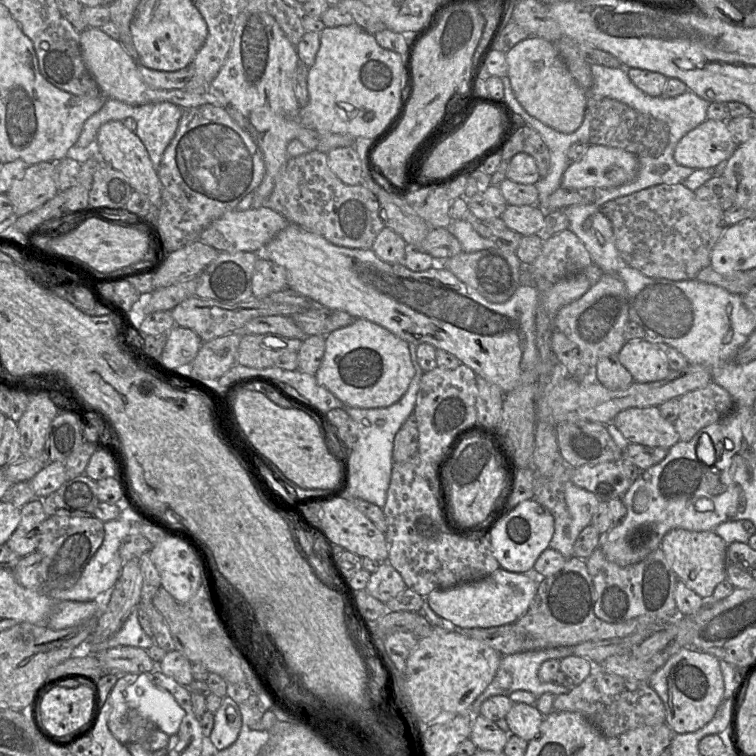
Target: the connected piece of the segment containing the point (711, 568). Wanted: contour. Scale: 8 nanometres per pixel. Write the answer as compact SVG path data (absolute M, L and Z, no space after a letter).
M673 529L665 534L660 548L678 580L704 600L711 598L716 586L726 579L726 553L728 544L714 531Z

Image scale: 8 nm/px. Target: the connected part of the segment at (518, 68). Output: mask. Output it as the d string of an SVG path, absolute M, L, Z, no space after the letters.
M528 37L506 53L506 61L515 97L531 116L565 134L581 126L588 107L588 91L577 84L552 42Z

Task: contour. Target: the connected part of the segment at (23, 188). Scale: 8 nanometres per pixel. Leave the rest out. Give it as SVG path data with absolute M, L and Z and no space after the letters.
M40 162L29 165L23 177L13 182L6 194L11 201L14 215L26 215L59 192L55 182L55 163Z

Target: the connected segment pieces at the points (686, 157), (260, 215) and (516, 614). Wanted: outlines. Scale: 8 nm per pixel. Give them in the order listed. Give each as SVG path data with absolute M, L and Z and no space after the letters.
M707 119L679 140L674 159L696 170L715 168L726 162L737 147L726 121Z
M267 207L250 208L245 211L231 210L214 220L201 233L199 241L215 248L218 252L255 252L264 246L289 222L279 213Z
M499 568L487 577L446 589L436 589L427 597L430 608L441 618L461 628L490 628L515 623L529 609L540 583L525 573Z

